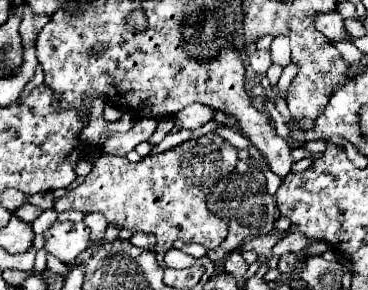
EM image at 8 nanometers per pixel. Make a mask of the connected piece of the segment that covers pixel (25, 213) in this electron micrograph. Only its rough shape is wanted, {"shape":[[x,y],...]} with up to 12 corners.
{"shape":[[24,204],[16,210],[20,220],[32,224],[42,208]]}

